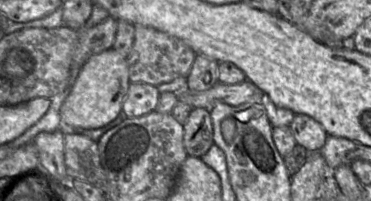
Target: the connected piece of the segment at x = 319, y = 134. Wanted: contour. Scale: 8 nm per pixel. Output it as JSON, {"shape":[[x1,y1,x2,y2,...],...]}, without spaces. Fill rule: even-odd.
{"shape":[[296,114,289,126,297,144,311,153,320,152,329,136,321,123,306,114]]}

